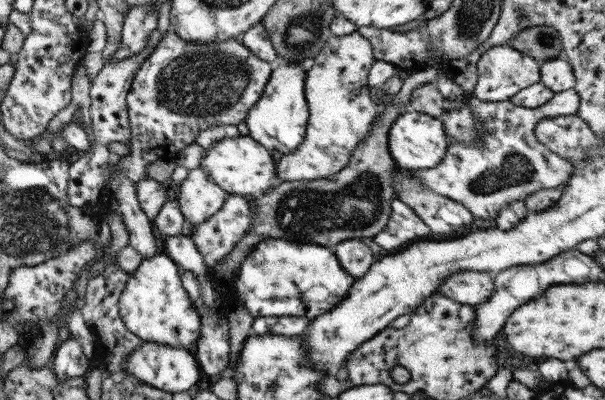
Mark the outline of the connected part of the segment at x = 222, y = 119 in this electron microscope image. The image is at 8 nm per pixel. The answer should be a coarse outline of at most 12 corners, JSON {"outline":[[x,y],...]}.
{"outline":[[167,31],[129,84],[127,155],[148,163],[236,126],[273,71],[239,38]]}

